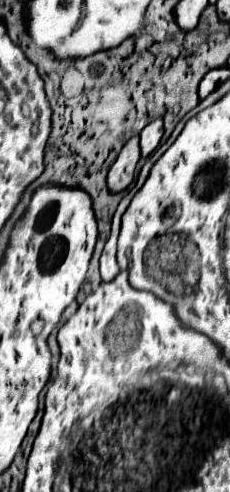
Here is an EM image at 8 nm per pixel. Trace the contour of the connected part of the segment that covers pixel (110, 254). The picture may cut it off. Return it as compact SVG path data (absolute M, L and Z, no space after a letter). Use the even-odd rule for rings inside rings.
M116 217L112 221L112 233L104 245L102 257L100 257L100 275L102 281L110 281L118 275L118 263L116 263L116 241L118 241L118 231L120 231L120 219Z

